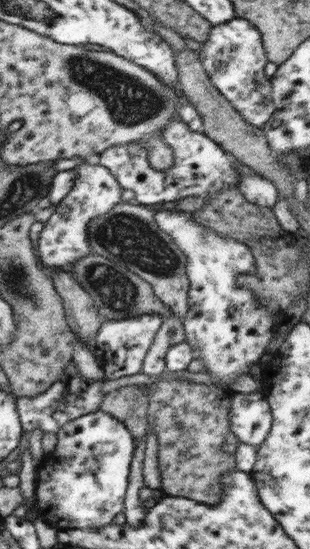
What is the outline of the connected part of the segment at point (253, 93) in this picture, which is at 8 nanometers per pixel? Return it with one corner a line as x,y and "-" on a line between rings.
234,17
231,21
211,26
210,37
199,50
200,60
210,82
230,101
242,118
263,128
272,118
272,110
264,108
264,98
272,90
264,74
266,54
259,30
248,19

